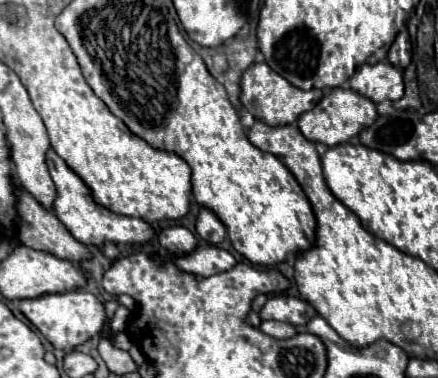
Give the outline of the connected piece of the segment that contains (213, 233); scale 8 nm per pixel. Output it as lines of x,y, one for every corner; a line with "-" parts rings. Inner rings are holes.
202,207
200,215
198,215
196,231
198,231
198,235
200,235
206,243
210,243
210,245
216,245
216,243
220,243
220,241
226,237
226,227
224,227
224,223
216,217
214,211
210,211
210,209
206,209
206,207

